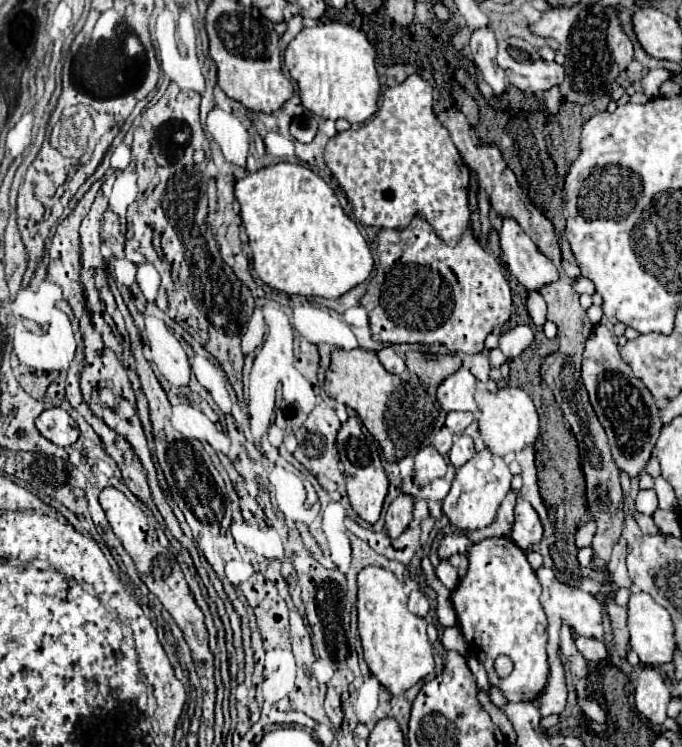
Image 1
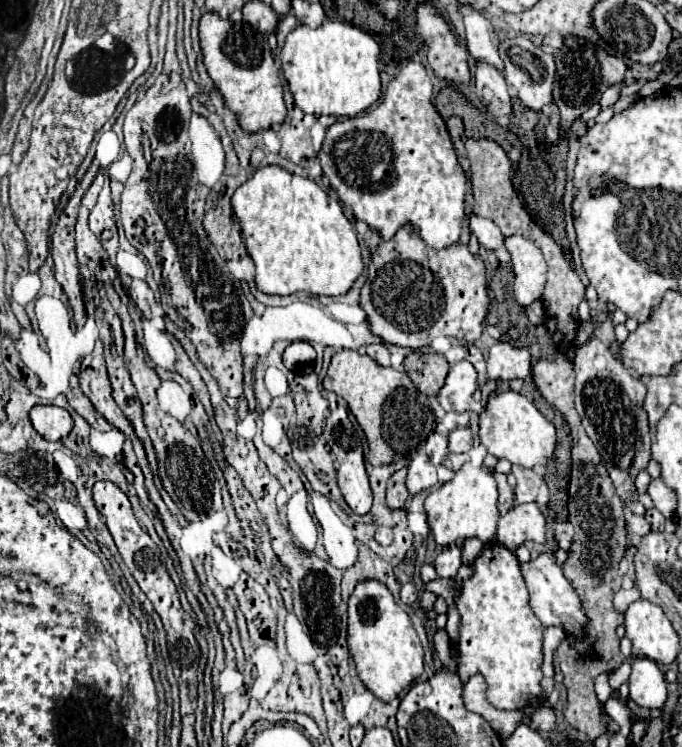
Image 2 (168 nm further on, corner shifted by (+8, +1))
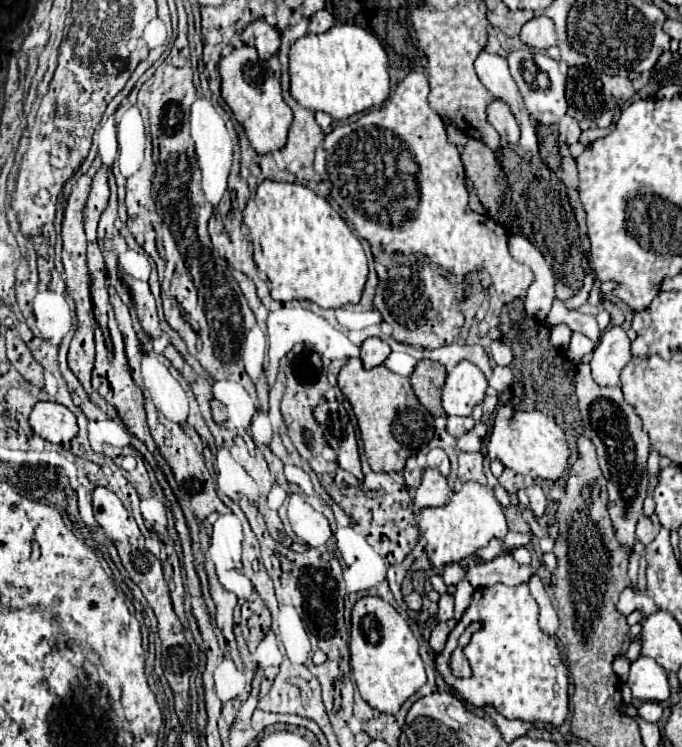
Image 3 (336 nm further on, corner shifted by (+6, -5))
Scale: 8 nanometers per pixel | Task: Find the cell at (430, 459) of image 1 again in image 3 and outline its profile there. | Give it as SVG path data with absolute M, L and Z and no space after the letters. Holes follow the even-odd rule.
M426 469L424 479L422 479L420 487L416 489L414 505L418 509L444 507L448 503L448 497L450 497L450 487L448 487L446 477L438 475L438 471L434 471L434 469Z

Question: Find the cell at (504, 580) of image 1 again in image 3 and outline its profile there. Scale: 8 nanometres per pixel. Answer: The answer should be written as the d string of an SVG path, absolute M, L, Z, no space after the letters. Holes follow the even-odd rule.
M496 583L492 587L476 589L470 607L456 623L440 653L436 653L436 669L456 693L474 707L492 705L496 713L506 719L520 719L526 723L544 721L560 727L568 715L568 669L556 647L556 639L546 635L538 625L538 605L528 591L528 583L508 587ZM480 621L482 629L474 631L464 655L470 663L472 677L458 679L450 671L450 653L456 649L464 627Z

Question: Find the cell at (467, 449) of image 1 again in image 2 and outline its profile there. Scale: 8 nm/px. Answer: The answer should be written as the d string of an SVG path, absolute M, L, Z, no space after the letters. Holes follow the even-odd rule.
M468 427L450 433L450 443L448 443L450 453L466 453L470 449L472 449L472 433Z

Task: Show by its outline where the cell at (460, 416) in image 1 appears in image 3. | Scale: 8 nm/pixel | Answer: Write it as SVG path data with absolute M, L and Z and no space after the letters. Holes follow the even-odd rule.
M448 417L448 433L452 437L462 437L464 433L468 433L472 427L476 425L476 421L472 417Z

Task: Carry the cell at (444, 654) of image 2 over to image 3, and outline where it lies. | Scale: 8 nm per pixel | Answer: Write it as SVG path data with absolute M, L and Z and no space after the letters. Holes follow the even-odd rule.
M450 619L450 621L440 621L440 623L432 629L432 635L430 635L430 647L432 647L436 653L442 651L442 647L444 647L444 643L446 643L450 631L454 629L454 625L456 625L456 619Z

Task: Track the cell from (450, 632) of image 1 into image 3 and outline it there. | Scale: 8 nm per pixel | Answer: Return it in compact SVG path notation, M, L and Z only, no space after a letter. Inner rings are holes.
M444 593L438 601L438 619L448 621L448 619L452 619L452 613L454 613L454 597Z

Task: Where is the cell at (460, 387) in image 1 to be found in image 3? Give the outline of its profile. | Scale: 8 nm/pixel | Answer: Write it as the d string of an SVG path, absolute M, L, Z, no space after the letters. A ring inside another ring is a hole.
M470 361L458 363L446 377L442 389L442 407L448 415L468 417L472 409L486 397L488 381L482 371Z

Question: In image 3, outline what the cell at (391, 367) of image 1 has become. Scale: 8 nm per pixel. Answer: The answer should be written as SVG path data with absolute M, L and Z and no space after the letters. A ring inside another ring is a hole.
M368 337L362 347L360 347L360 359L362 359L362 365L366 369L372 369L372 367L378 367L386 361L386 357L390 355L390 347L388 343L384 343L382 339L378 337Z

